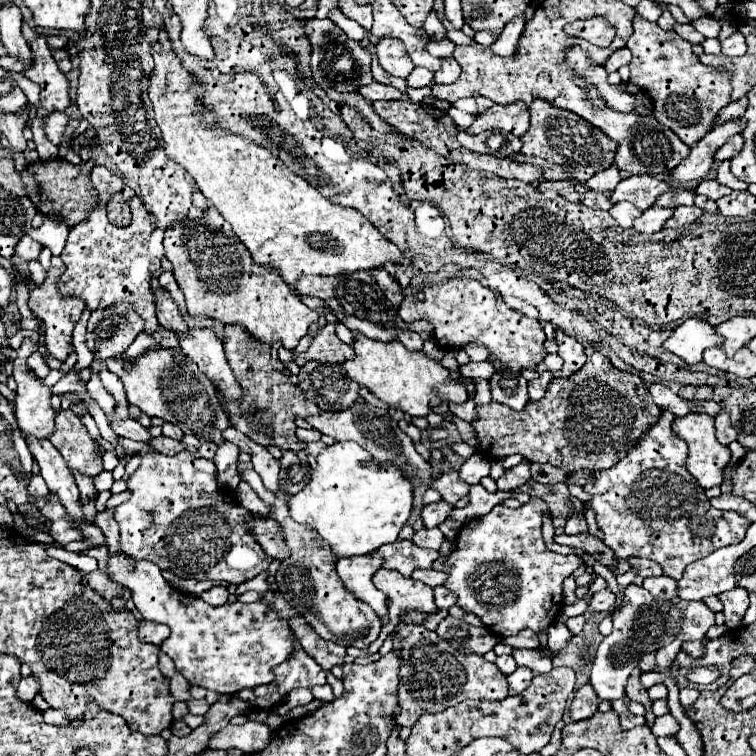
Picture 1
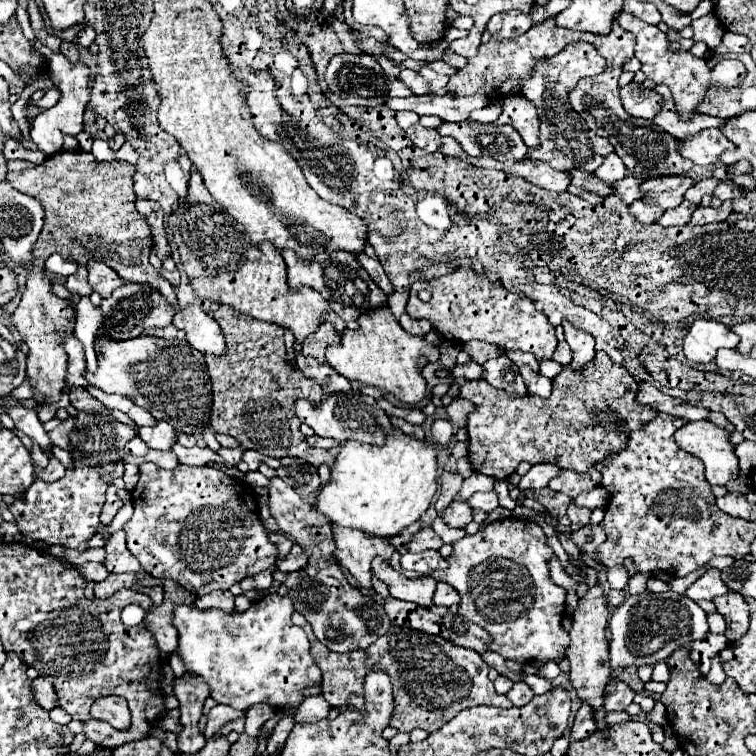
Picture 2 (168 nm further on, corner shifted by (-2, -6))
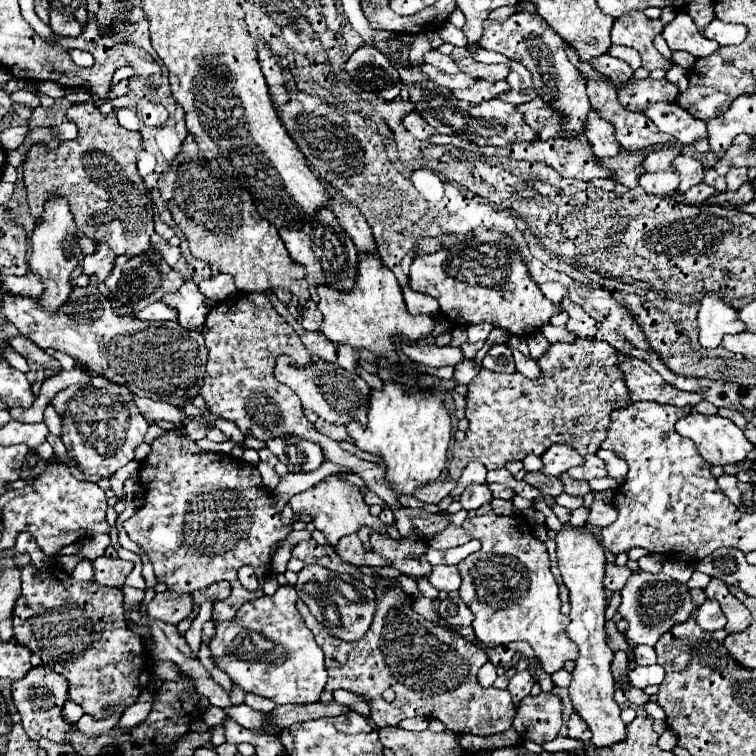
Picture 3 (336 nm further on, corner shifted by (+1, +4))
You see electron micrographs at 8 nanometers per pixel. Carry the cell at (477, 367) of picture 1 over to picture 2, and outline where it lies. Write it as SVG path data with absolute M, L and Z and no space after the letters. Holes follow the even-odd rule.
M468 361L468 363L464 363L464 365L456 365L456 367L450 371L450 377L454 377L454 379L464 377L464 379L468 379L468 381L480 379L480 375L482 375L482 365L474 363L474 361Z

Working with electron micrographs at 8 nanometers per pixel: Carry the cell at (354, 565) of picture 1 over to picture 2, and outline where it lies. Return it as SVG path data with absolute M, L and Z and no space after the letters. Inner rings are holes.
M332 525L334 541L336 541L336 551L334 557L340 561L342 567L346 567L356 581L364 589L372 589L372 571L370 563L374 557L382 557L384 561L390 561L394 547L388 539L380 539L376 535L356 531L350 527L338 527Z

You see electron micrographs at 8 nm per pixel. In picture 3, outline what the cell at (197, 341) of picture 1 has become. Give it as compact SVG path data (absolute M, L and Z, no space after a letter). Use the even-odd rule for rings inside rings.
M187 279L179 291L169 293L163 297L163 303L169 307L175 307L179 313L179 323L185 329L195 329L199 331L205 325L205 317L209 313L209 307L205 303L205 295L197 289L197 285Z

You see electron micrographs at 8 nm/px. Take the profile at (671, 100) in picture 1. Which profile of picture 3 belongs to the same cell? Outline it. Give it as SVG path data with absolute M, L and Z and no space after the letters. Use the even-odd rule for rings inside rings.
M627 13L627 17L619 17L613 23L611 41L615 45L627 45L639 51L643 67L659 67L669 71L673 67L653 45L655 35L661 27L659 19L649 19L645 13Z

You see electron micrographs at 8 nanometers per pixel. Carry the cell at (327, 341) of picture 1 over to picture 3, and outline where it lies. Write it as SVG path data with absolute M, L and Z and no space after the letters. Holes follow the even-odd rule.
M309 301L309 305L305 305L305 309L303 309L303 323L301 323L303 329L319 331L321 321L323 321L323 317L321 317L321 311L317 309L317 303Z

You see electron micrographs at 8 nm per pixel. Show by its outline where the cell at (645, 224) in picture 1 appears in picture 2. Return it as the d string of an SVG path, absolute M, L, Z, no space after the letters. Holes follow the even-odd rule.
M684 199L678 207L664 211L664 215L656 223L658 225L664 225L664 227L668 227L668 225L686 225L690 221L694 209L696 209L696 205Z

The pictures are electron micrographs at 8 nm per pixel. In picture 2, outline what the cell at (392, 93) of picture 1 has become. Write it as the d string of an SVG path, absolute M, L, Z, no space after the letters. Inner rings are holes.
M412 95L406 99L390 99L386 105L394 111L414 111L418 115L436 115L442 121L466 121L472 111L478 107L490 105L488 95L472 95L472 97L440 97L440 95Z

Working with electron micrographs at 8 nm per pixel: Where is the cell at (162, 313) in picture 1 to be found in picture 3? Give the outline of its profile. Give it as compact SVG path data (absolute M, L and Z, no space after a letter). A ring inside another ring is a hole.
M93 103L73 105L67 111L67 119L77 125L77 137L59 143L53 151L35 145L23 163L31 217L39 223L49 197L65 197L77 229L87 239L109 245L117 255L135 257L137 253L145 253L145 249L151 249L153 213L151 197L137 173L137 157L143 149L141 133L123 129L117 123L115 109L103 117Z

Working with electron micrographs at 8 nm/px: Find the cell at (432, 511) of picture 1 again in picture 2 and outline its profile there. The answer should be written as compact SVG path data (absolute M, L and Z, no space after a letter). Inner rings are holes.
M452 501L442 513L448 527L466 527L472 521L472 507L464 501Z

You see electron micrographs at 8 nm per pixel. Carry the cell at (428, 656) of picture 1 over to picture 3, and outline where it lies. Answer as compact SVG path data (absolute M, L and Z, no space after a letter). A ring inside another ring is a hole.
M377 585L375 595L375 619L365 637L353 643L331 637L303 601L297 603L297 611L325 653L325 667L329 671L325 691L347 689L369 697L371 717L379 727L397 727L407 717L439 719L447 729L471 735L495 735L511 727L515 705L509 691L481 687L477 681L477 671L489 661L477 645L421 619L411 611L399 587ZM385 689L395 691L391 703L381 697Z

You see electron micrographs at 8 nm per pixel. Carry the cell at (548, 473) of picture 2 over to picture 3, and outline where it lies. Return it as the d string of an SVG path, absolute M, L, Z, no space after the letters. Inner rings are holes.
M553 445L549 451L545 451L541 455L541 461L543 461L541 473L559 477L567 469L571 469L575 465L581 465L583 457L575 449L571 449L569 445Z

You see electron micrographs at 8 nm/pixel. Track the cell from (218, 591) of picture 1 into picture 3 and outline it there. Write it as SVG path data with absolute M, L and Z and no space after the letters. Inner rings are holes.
M219 581L219 583L213 583L205 589L199 589L199 591L193 591L191 597L193 597L193 603L195 605L201 605L205 601L211 601L211 603L217 603L217 601L223 601L231 595L231 587L227 581Z

